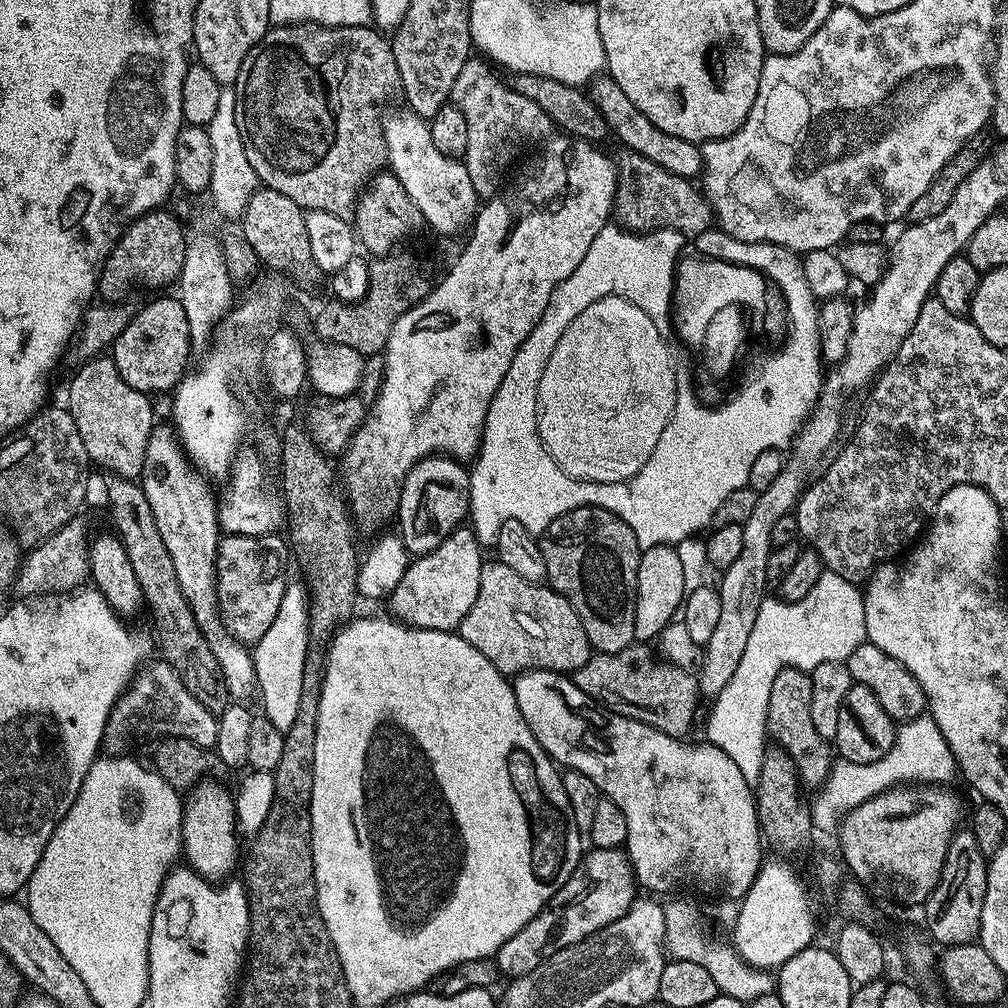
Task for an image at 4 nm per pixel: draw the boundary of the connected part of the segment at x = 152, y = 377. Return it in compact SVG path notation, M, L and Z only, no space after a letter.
M175 295L160 296L150 301L140 313L137 311L110 349L112 361L118 366L118 374L122 374L134 390L145 394L171 393L184 379L189 367L188 355L193 355L193 352L190 322L186 322L186 310L182 310Z

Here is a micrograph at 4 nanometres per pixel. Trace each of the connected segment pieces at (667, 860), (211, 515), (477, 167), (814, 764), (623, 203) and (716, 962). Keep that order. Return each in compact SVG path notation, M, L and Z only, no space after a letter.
M522 672L515 677L512 689L518 702L518 710L526 722L526 726L530 726L530 734L534 734L538 746L542 746L546 755L561 769L586 774L586 778L590 778L590 782L594 782L594 786L598 786L601 797L614 802L614 806L618 806L618 810L622 810L622 814L626 814L626 855L632 864L636 883L641 889L649 888L652 891L649 893L652 894L660 894L656 892L672 892L668 894L697 892L700 896L720 896L724 892L725 898L734 900L734 902L740 902L744 898L762 863L762 856L760 856L762 833L760 823L756 820L756 797L753 785L748 784L746 778L742 778L742 770L738 770L737 764L727 754L722 754L722 750L718 750L718 746L707 742L701 742L691 748L690 745L684 744L688 742L683 739L670 734L662 734L662 730L658 730L654 726L646 726L637 720L615 715L598 706L596 701L591 700L586 694L582 694L582 690L578 690L578 686L573 680L558 672Z
M153 427L150 442L146 442L146 462L138 483L146 494L146 502L150 502L154 510L158 534L162 534L166 550L170 550L170 562L174 562L178 586L182 586L182 594L194 614L194 622L198 622L198 630L202 632L210 654L214 654L225 693L233 701L248 702L258 692L252 654L225 624L220 606L220 587L216 585L216 559L222 539L218 504L208 490L208 482L193 470L171 427Z
M470 58L466 66L462 66L462 74L458 74L458 82L454 82L450 100L466 117L466 154L462 159L468 168L470 182L474 182L474 190L480 198L496 195L505 179L504 171L515 162L516 155L531 140L544 135L547 137L554 128L552 119L538 110L534 102L522 98L505 83L503 85L476 58Z
M784 668L774 678L774 686L770 686L770 702L766 710L766 726L770 737L779 751L784 752L796 767L796 774L801 785L819 789L828 779L834 767L834 748L818 730L814 730L814 721L810 715L810 694L812 678L809 673L799 668Z
M635 154L616 164L616 197L612 210L629 232L682 232L689 237L701 236L714 224L714 213L707 196L687 176L670 174L662 166L654 166L650 158Z
M672 898L669 900L672 901L667 901L666 904L665 949L671 959L697 963L705 971L709 971L710 978L718 986L721 995L736 998L745 1004L753 1001L754 998L762 997L763 994L775 991L775 977L769 971L755 969L745 963L734 946L727 939L725 941L720 938L707 923L708 918L701 908L688 901L691 899Z

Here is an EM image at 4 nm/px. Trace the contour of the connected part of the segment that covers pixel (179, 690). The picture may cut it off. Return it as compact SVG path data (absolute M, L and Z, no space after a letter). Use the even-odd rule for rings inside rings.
M159 663L152 665L146 672L141 671L112 708L104 731L103 747L107 755L125 755L131 740L148 735L193 740L200 748L215 749L218 738L217 713L211 712L206 705L198 702L198 698L194 698L194 694L190 694L171 664Z

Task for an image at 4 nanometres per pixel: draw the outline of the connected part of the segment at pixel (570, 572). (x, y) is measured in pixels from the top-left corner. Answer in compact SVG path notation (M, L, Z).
M587 507L570 510L559 516L554 522L550 522L550 526L544 531L543 536L539 537L539 541L542 558L546 562L547 583L558 595L566 598L566 602L570 602L570 606L579 614L582 630L586 630L586 638L592 643L593 649L596 652L621 652L630 647L635 641L636 583L638 582L638 566L642 553L638 538L634 538L634 530L630 530L630 526L626 526L626 522L622 522L622 518L610 514L610 510Z

